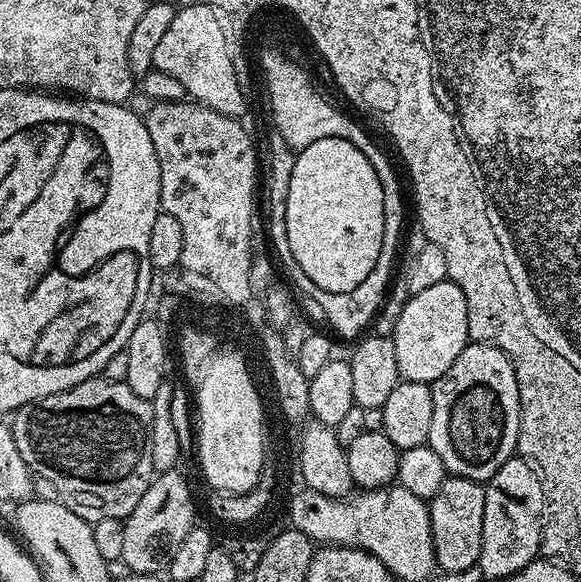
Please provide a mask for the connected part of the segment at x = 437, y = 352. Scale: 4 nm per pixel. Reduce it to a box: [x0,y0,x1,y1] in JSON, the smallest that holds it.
[390,282,469,384]

